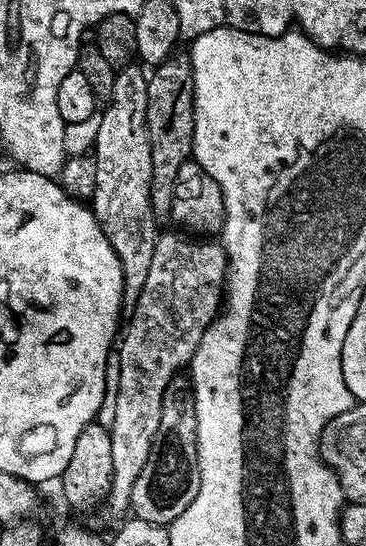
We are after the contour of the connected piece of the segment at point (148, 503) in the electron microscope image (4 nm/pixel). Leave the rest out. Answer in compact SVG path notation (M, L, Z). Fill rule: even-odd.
M177 377L166 389L162 401L162 421L158 421L158 433L150 445L150 457L138 473L132 490L131 514L142 521L167 525L173 523L194 501L194 493L200 488L200 474L196 468L196 418L187 378Z

